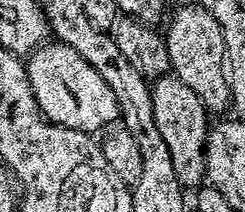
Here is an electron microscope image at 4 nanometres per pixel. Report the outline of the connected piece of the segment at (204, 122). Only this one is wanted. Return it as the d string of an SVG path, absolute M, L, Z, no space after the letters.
M162 75L152 82L151 107L155 107L155 124L159 126L159 131L167 142L168 149L171 150L171 164L175 167L175 175L179 179L179 183L186 190L196 190L206 180L205 136L209 134L211 128L210 114L203 107L199 95L195 95L195 91L191 91L191 87L187 87L187 83L183 83L183 79L172 75Z

